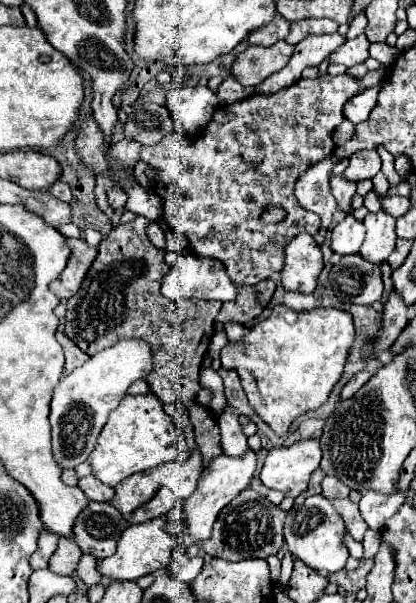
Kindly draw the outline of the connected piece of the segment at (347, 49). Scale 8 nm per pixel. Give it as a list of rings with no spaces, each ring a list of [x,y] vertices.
[[[360,35],[356,39],[348,39],[334,53],[330,53],[330,63],[342,63],[346,67],[364,63],[370,57],[368,49],[370,49],[370,41],[366,39],[366,35]]]

